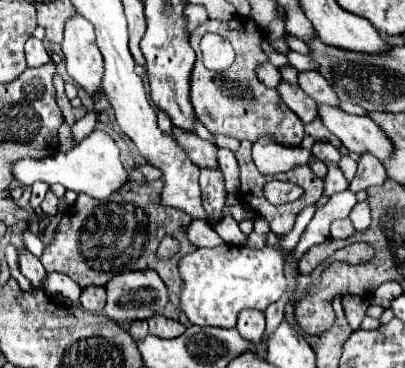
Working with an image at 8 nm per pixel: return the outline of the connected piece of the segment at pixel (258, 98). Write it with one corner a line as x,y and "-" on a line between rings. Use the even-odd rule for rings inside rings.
243,16
232,18
227,22
208,19
195,29
191,34
191,46
195,48
196,62
191,72
191,94
189,94
195,116
211,134
221,132
231,138
249,142
255,142
261,134
273,134
277,142
285,146
299,146
303,138
303,122
295,116
295,112
291,112
283,104
275,90
269,90
255,76
255,66
267,62
267,56
261,50
261,40
263,40
261,28
255,26
251,18
-
207,32
223,34
223,38
227,38
233,44
237,58
229,70
211,72
203,66
199,45
201,36

